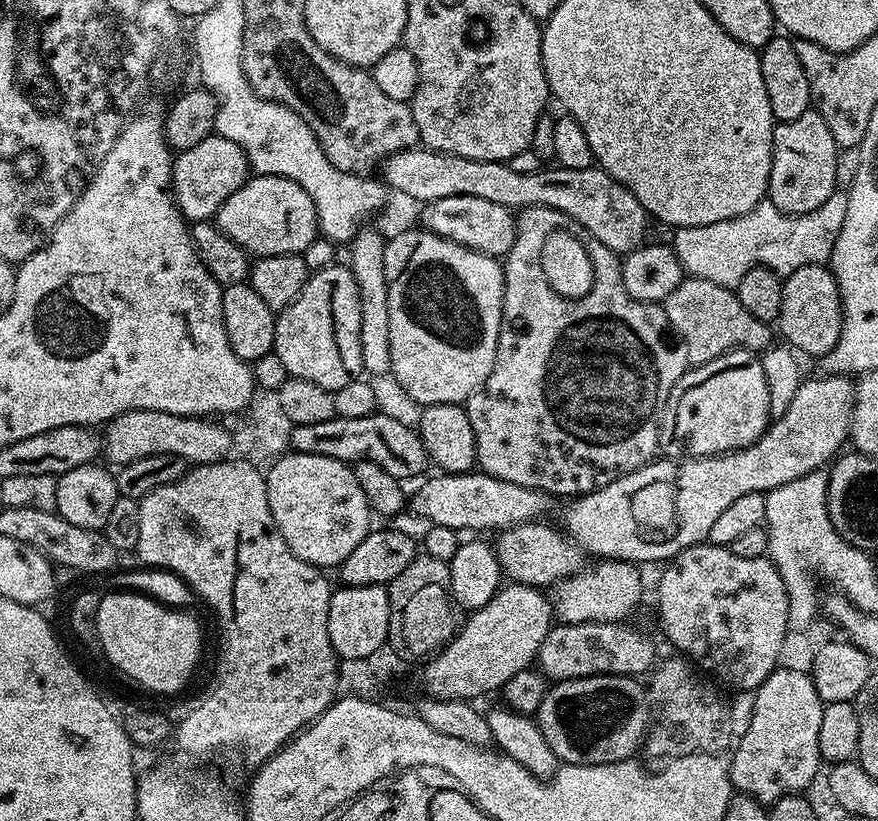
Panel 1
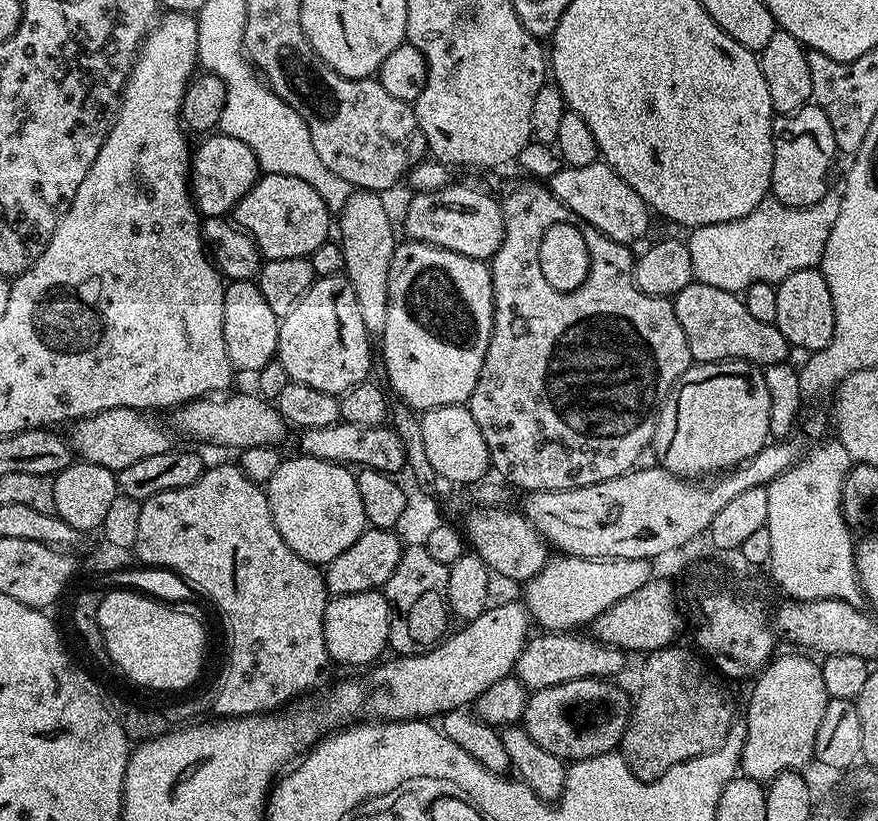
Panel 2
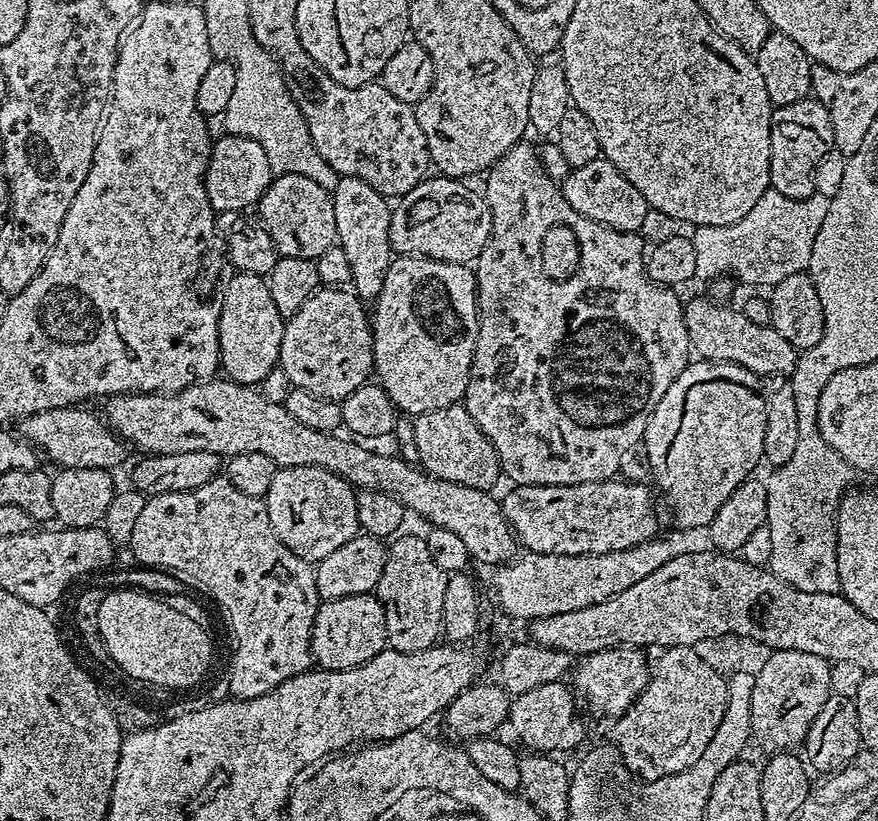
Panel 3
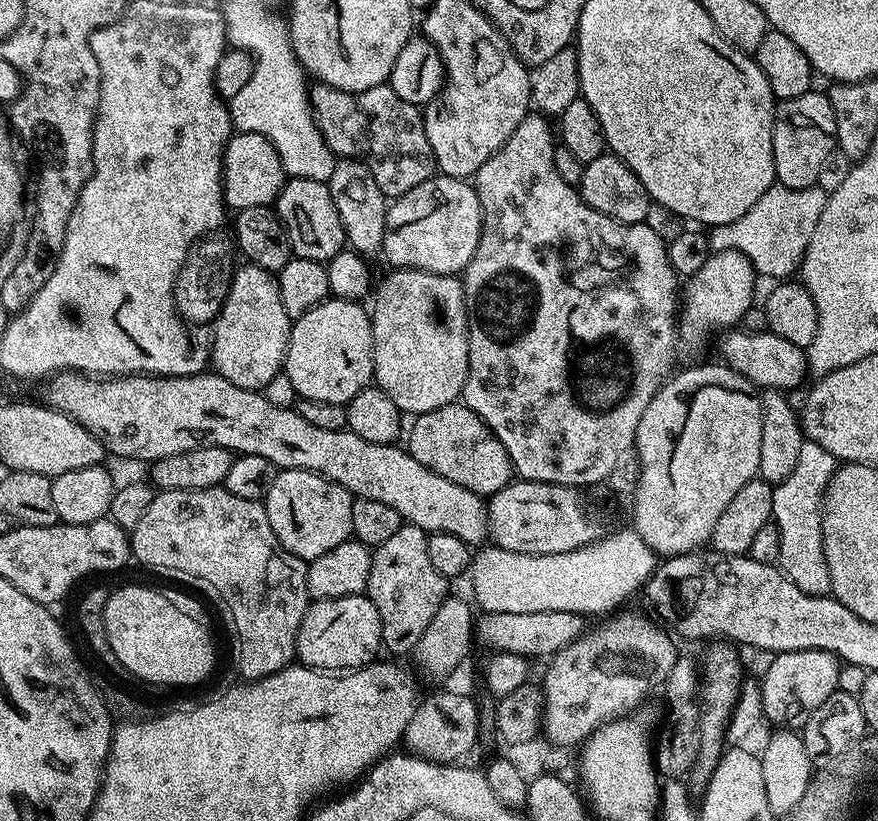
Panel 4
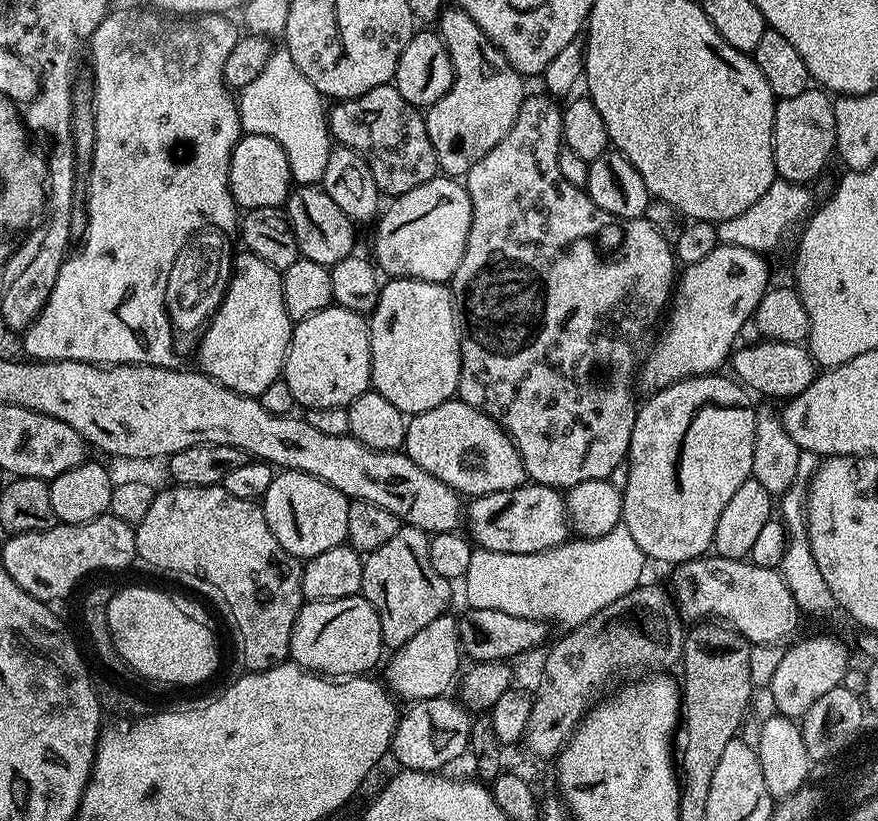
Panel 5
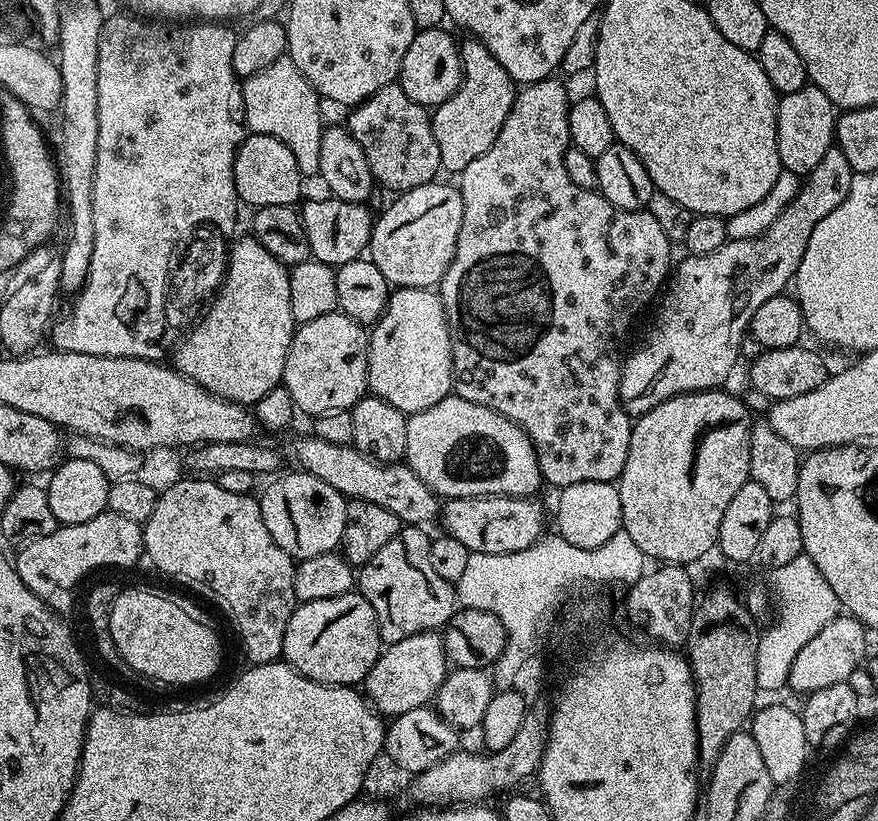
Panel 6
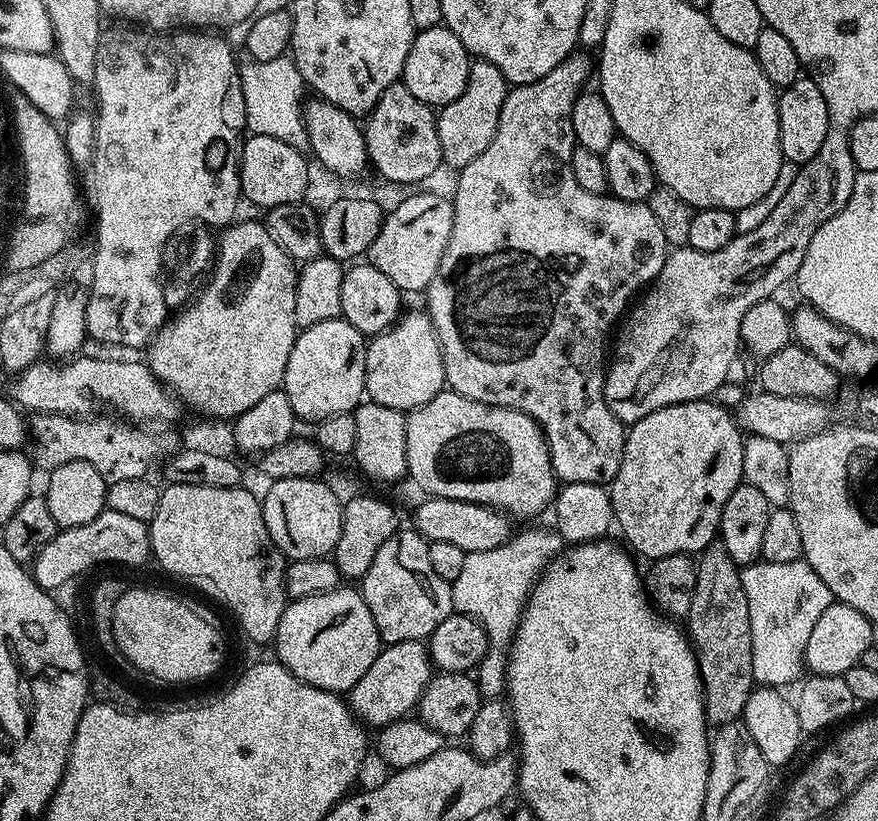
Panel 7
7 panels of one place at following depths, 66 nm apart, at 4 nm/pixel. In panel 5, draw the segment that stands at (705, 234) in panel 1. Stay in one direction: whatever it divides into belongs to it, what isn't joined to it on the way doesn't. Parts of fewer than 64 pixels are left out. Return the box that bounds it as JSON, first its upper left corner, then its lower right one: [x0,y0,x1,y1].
[716,178,814,254]

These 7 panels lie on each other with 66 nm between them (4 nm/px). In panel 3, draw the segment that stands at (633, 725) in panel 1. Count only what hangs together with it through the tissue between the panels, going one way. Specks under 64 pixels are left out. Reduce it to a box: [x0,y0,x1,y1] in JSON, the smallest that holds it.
[507,680,584,754]

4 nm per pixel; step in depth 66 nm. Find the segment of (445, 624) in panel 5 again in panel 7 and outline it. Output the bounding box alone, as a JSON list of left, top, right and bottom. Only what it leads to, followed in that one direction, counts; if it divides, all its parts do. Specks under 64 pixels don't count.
[346,641,433,730]

